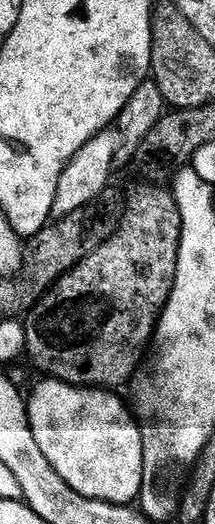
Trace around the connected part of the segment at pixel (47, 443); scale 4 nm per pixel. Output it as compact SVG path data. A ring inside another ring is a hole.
M45 376L44 381L40 381L32 389L32 394L26 397L27 422L34 437L34 443L42 451L42 455L52 457L52 465L68 465L68 453L72 453L72 445L76 445L76 465L108 465L108 469L92 469L92 473L108 473L108 481L116 481L116 505L131 506L139 498L140 489L143 487L144 467L143 467L143 436L142 429L132 422L132 417L128 414L128 409L124 406L124 401L120 397L115 397L115 392L104 387L89 387L86 385L72 385L69 381L59 381L57 377ZM88 449L88 457L80 457Z

